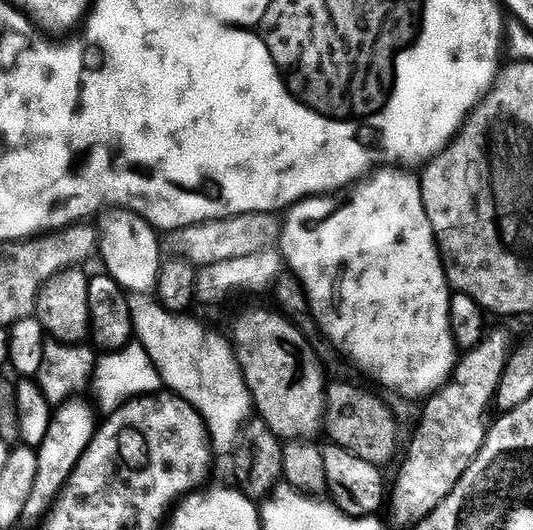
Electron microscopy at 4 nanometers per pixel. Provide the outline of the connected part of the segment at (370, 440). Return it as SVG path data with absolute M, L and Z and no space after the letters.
M356 384L327 385L323 427L326 432L328 428L327 439L331 443L377 466L390 463L400 444L400 428L396 425L395 414L374 393Z

